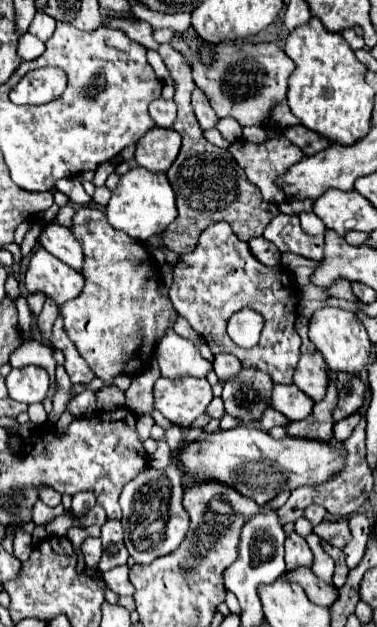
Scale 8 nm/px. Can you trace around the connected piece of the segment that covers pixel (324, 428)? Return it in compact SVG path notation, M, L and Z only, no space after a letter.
M330 379L328 393L322 401L314 405L314 413L302 421L294 421L288 425L288 435L290 437L300 437L300 439L314 439L314 441L332 441L332 409L338 401L338 391L336 391L336 381Z

